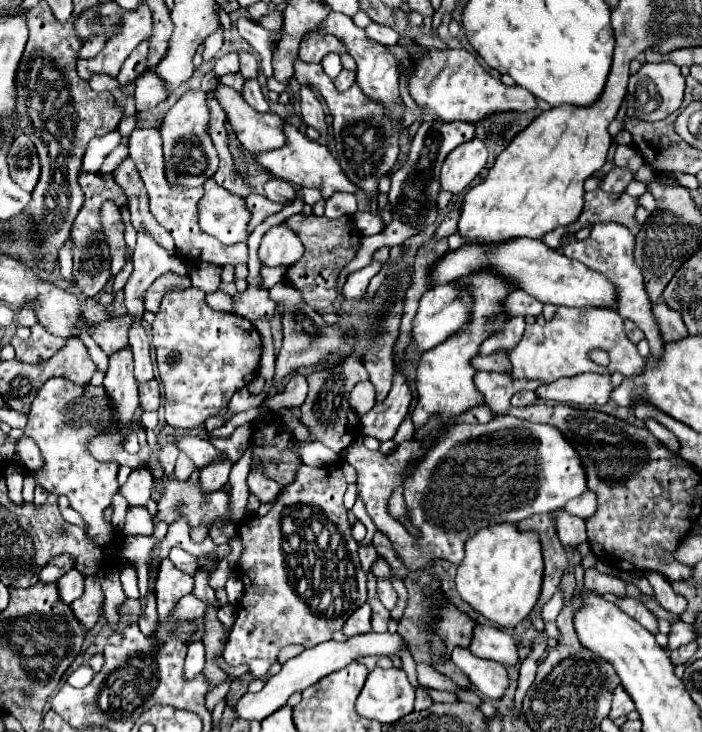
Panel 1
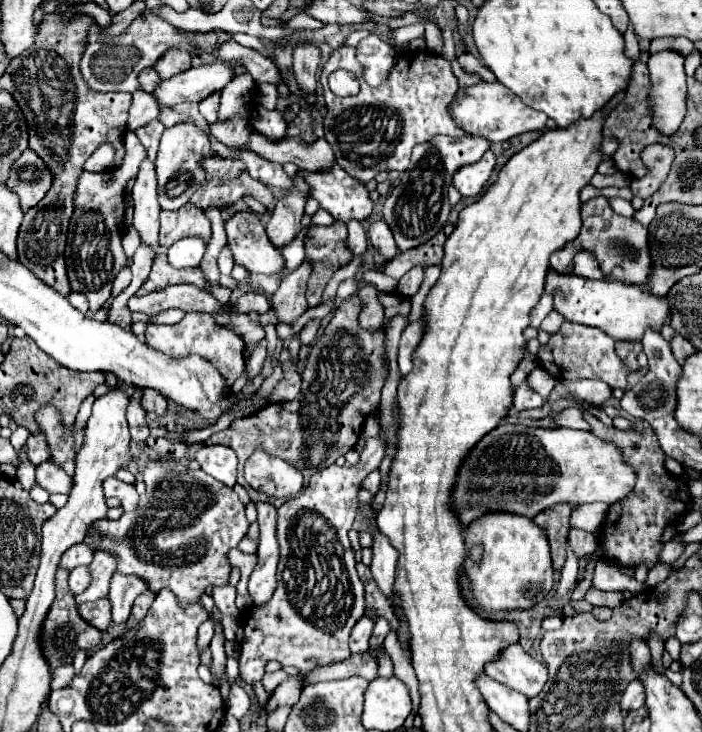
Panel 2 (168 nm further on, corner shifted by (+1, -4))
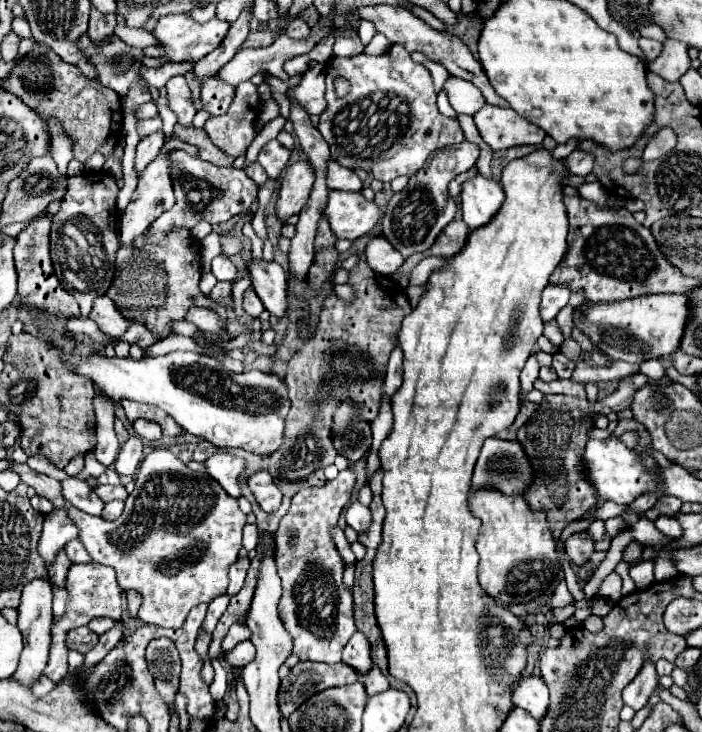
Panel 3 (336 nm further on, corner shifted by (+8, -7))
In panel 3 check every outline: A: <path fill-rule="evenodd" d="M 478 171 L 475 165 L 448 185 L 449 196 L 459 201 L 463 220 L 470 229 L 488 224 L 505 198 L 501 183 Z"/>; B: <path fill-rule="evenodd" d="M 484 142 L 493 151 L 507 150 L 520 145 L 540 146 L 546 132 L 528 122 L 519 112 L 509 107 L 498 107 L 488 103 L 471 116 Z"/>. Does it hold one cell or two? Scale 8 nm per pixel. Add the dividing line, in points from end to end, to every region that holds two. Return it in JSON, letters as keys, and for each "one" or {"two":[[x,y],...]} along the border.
{"A":{"two":[[478,172],[460,185],[458,199]]},"B":"one"}

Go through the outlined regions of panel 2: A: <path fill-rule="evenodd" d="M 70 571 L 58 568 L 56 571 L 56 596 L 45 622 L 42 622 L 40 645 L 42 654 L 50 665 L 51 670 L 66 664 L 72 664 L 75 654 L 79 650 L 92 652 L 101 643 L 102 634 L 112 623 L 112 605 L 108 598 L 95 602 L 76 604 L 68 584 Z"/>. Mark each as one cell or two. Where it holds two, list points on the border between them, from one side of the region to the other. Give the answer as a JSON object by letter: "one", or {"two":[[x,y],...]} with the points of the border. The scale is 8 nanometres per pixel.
{"A":{"two":[[78,604],[78,614],[102,633]]}}

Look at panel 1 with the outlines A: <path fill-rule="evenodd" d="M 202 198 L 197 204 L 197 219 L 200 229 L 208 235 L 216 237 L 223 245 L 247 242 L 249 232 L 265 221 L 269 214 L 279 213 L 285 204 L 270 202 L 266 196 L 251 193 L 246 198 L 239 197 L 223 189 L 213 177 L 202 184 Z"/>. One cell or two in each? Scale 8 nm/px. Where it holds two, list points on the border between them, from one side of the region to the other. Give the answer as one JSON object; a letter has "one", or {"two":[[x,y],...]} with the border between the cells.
{"A":{"two":[[245,198],[244,203],[249,212],[247,226],[249,231]]}}

